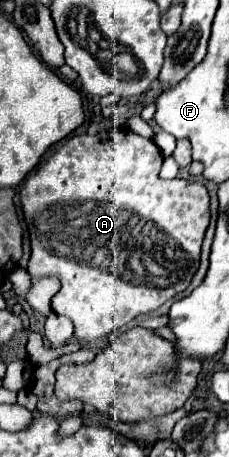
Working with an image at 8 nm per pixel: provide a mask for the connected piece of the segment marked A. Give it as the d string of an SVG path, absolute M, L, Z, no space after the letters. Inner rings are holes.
M130 129L76 135L38 165L20 189L32 245L28 273L32 277L56 275L60 279L62 287L58 299L52 299L52 311L68 317L74 323L76 339L84 339L84 343L106 337L116 327L156 311L168 299L182 293L198 269L200 245L210 223L208 191L198 181L160 179L160 165L162 155L158 147Z

